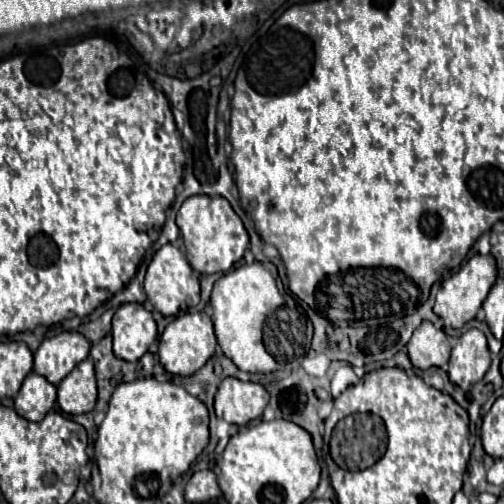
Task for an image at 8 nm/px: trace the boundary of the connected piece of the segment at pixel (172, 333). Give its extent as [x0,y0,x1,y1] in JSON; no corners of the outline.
[159,311,217,377]

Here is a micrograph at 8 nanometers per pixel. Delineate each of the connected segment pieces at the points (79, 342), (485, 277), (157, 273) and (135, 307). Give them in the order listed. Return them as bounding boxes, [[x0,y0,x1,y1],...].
[[35,333,91,385],[433,255,497,329],[145,243,199,317],[113,303,157,361]]

